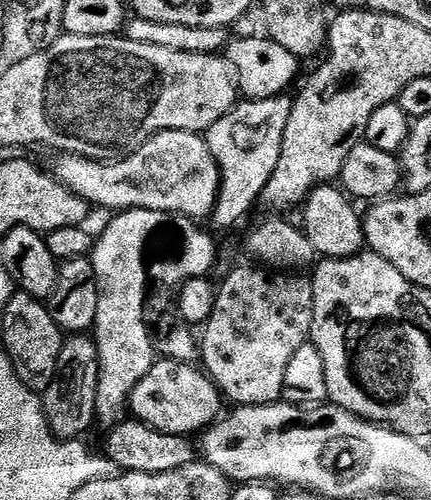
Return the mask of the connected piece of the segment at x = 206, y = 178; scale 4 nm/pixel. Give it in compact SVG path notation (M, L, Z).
M160 131L140 151L113 163L60 154L53 174L88 205L108 207L111 213L149 209L203 221L215 210L219 196L219 166L206 138L193 131Z

